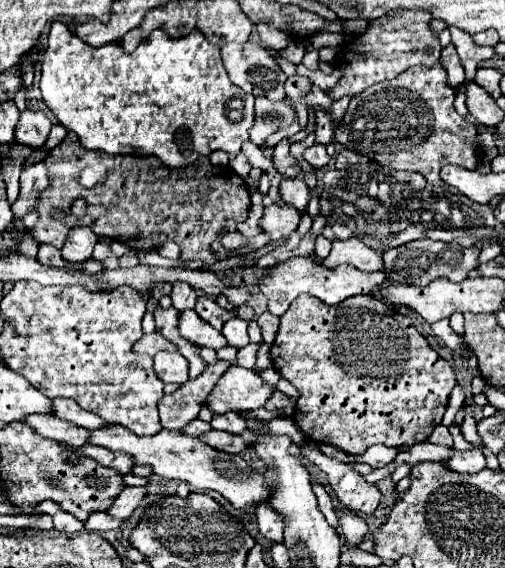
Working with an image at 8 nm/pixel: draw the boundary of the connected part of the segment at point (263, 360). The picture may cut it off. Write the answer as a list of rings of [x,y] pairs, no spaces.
[[[263,344],[257,352],[257,362],[255,362],[255,372],[263,372],[265,368],[271,368],[271,356],[269,356],[269,344]]]

